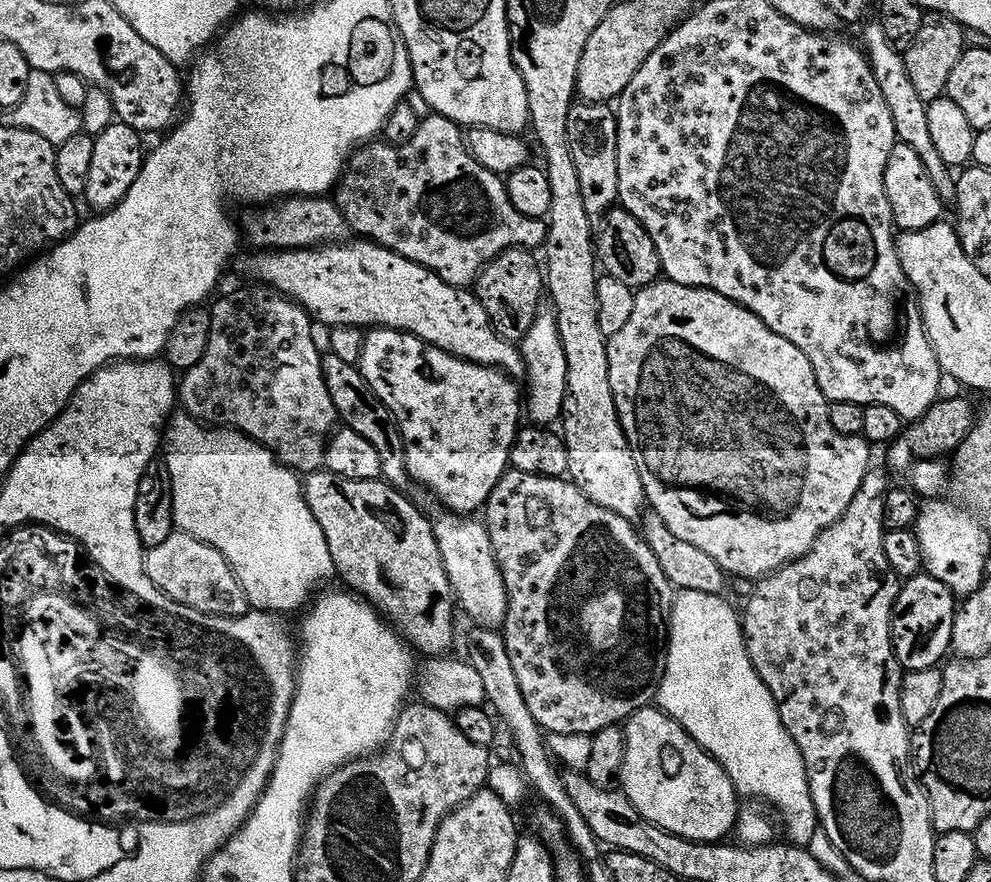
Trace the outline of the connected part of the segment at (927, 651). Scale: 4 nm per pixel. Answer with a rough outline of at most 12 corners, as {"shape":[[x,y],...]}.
{"shape":[[931,574],[903,581],[892,645],[905,673],[949,655],[957,597]]}

